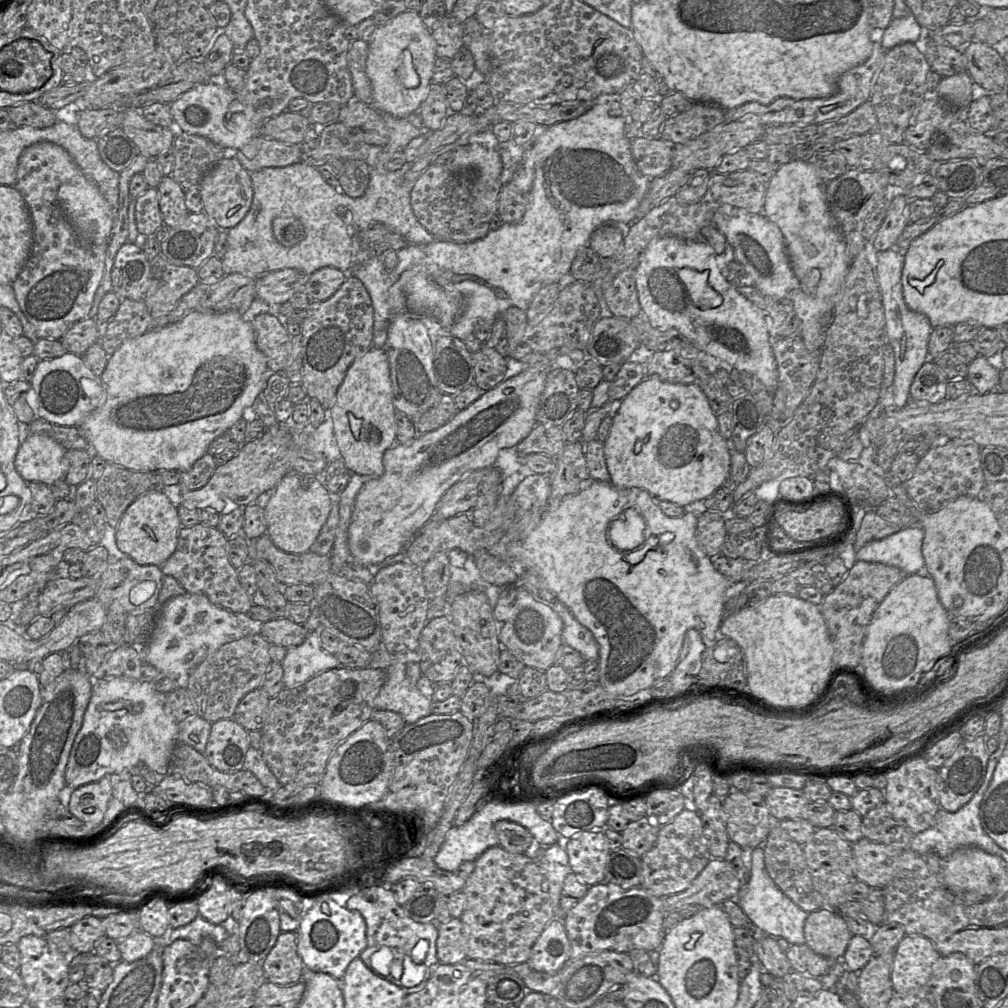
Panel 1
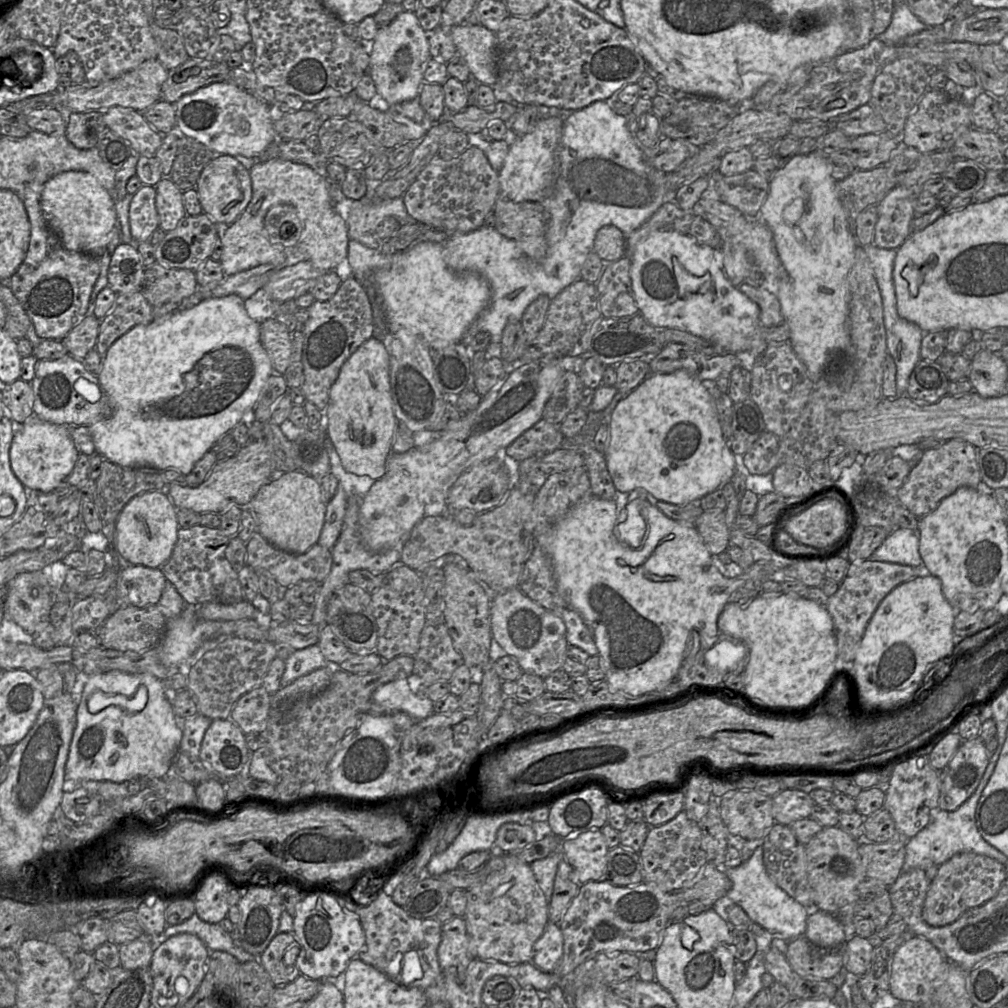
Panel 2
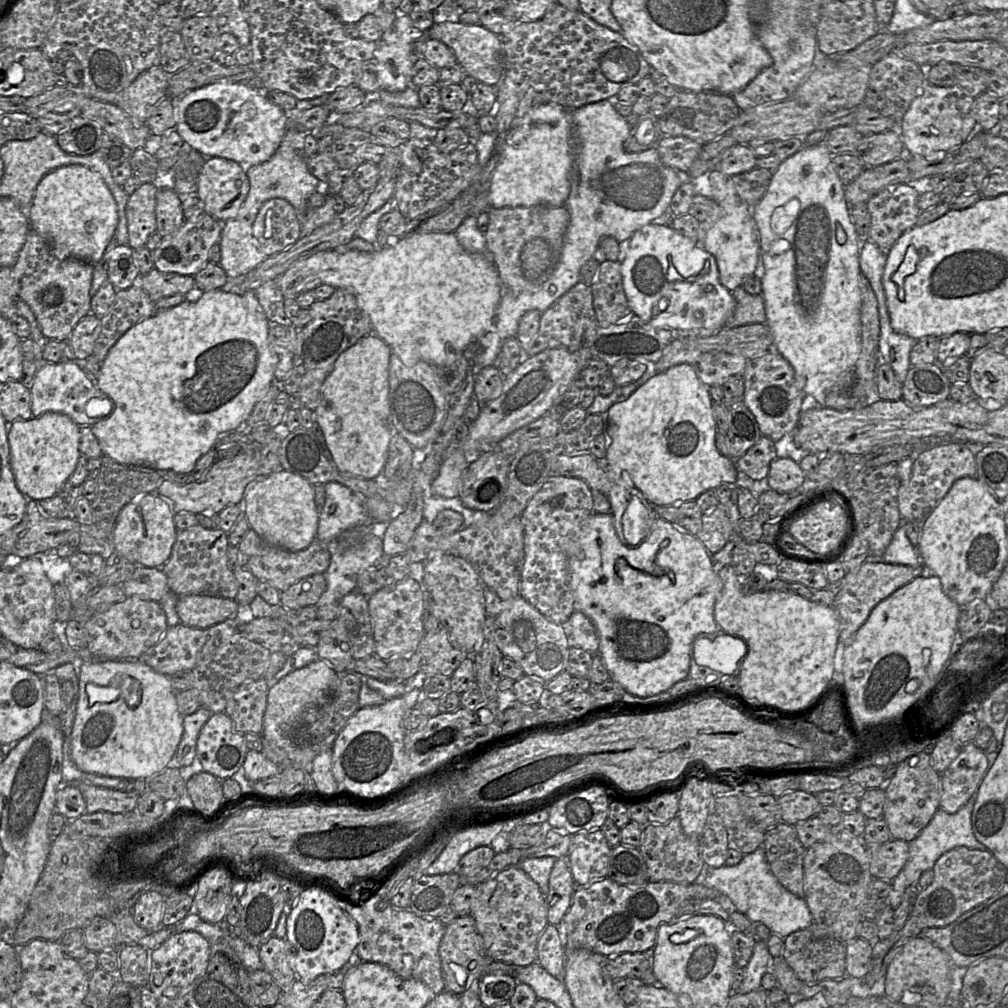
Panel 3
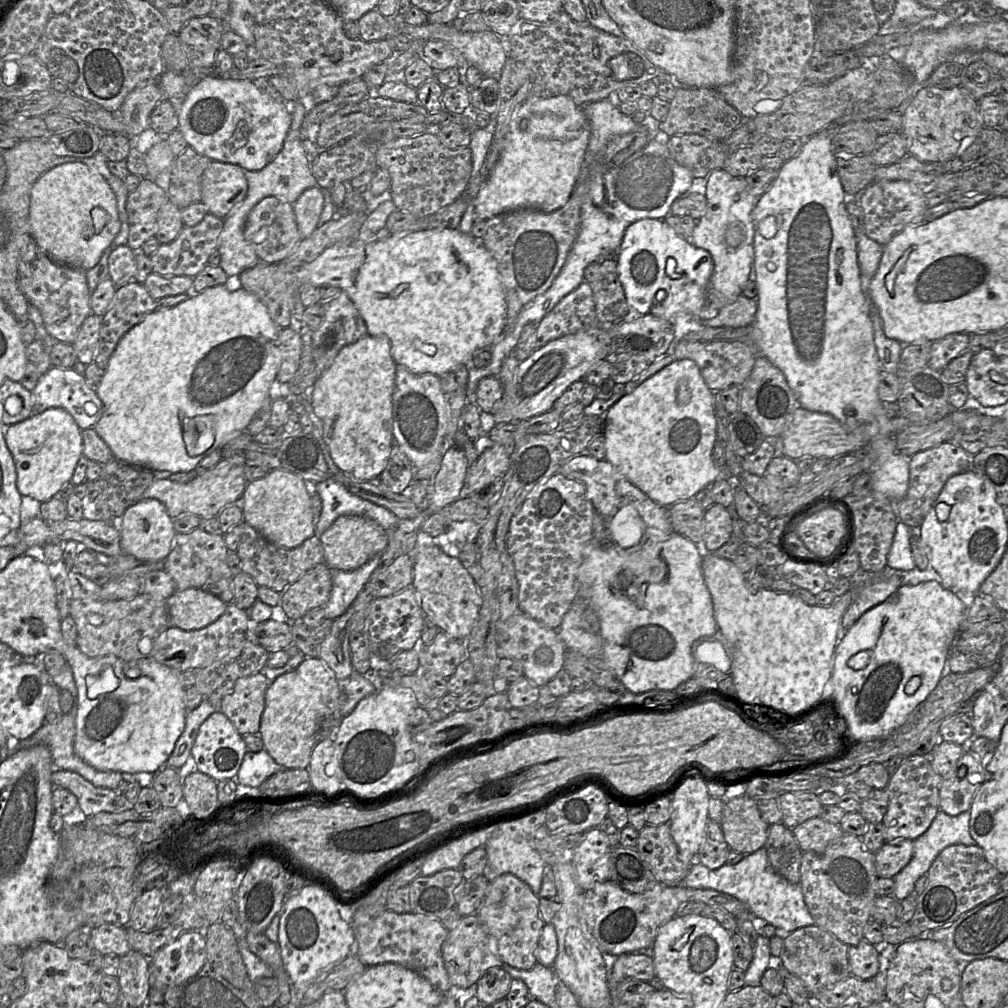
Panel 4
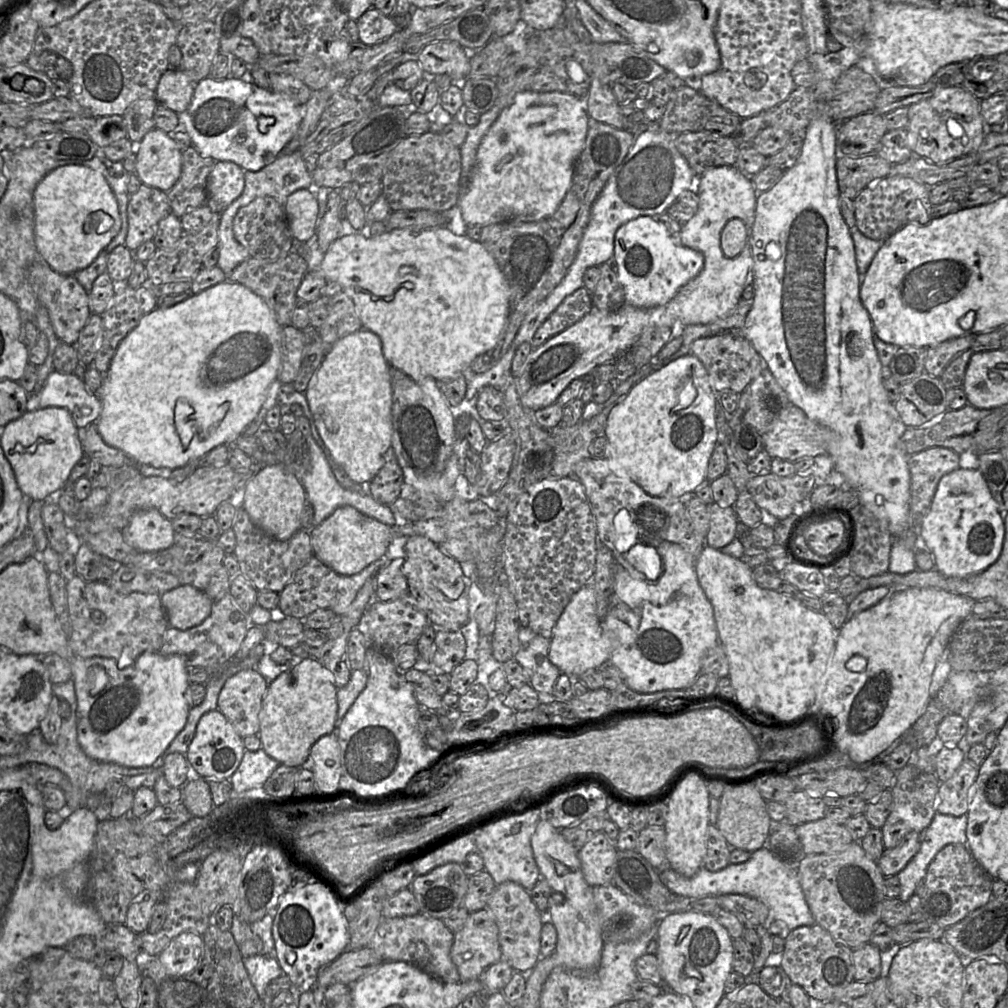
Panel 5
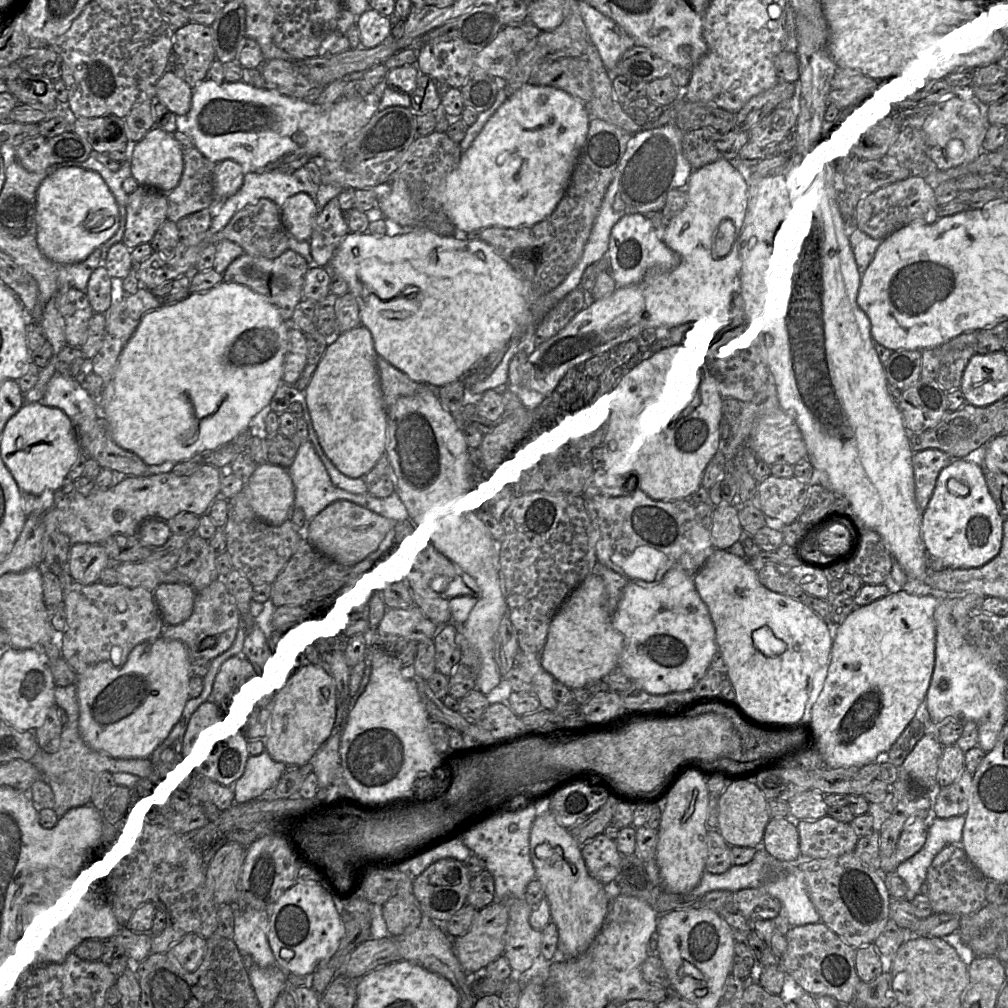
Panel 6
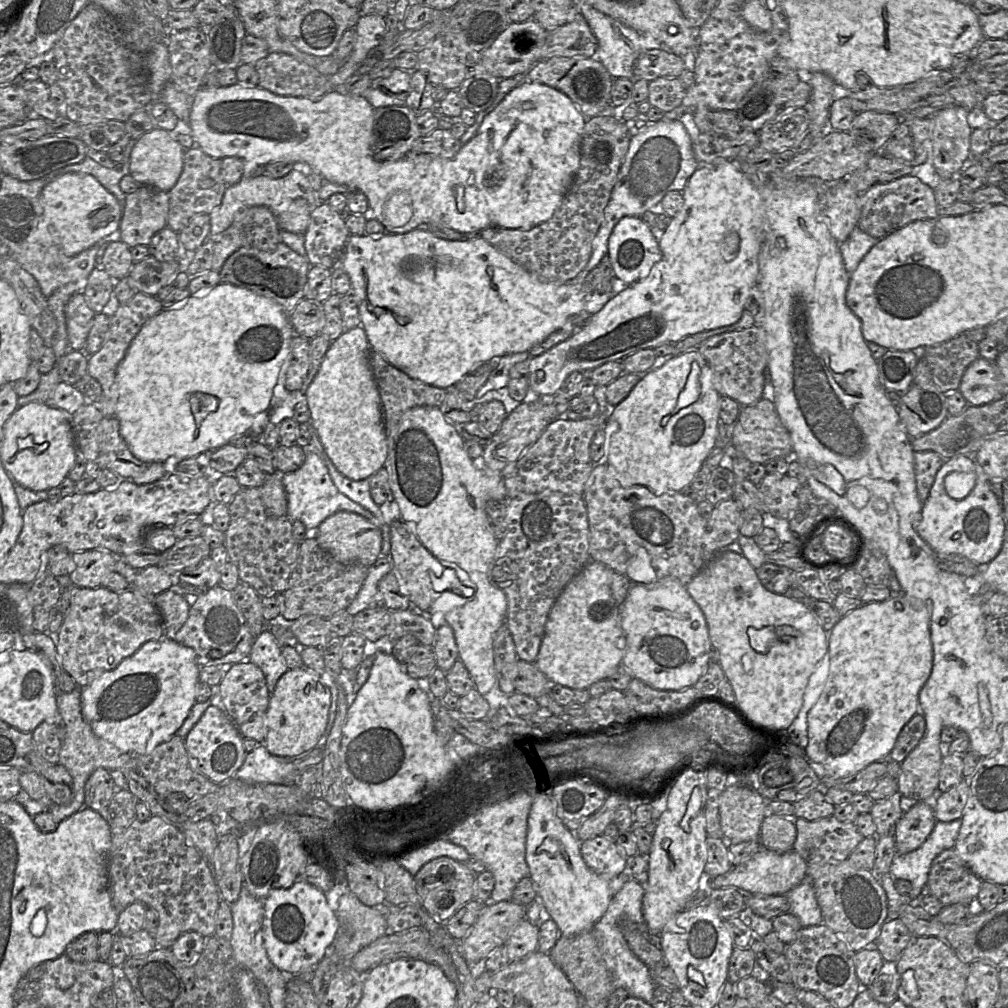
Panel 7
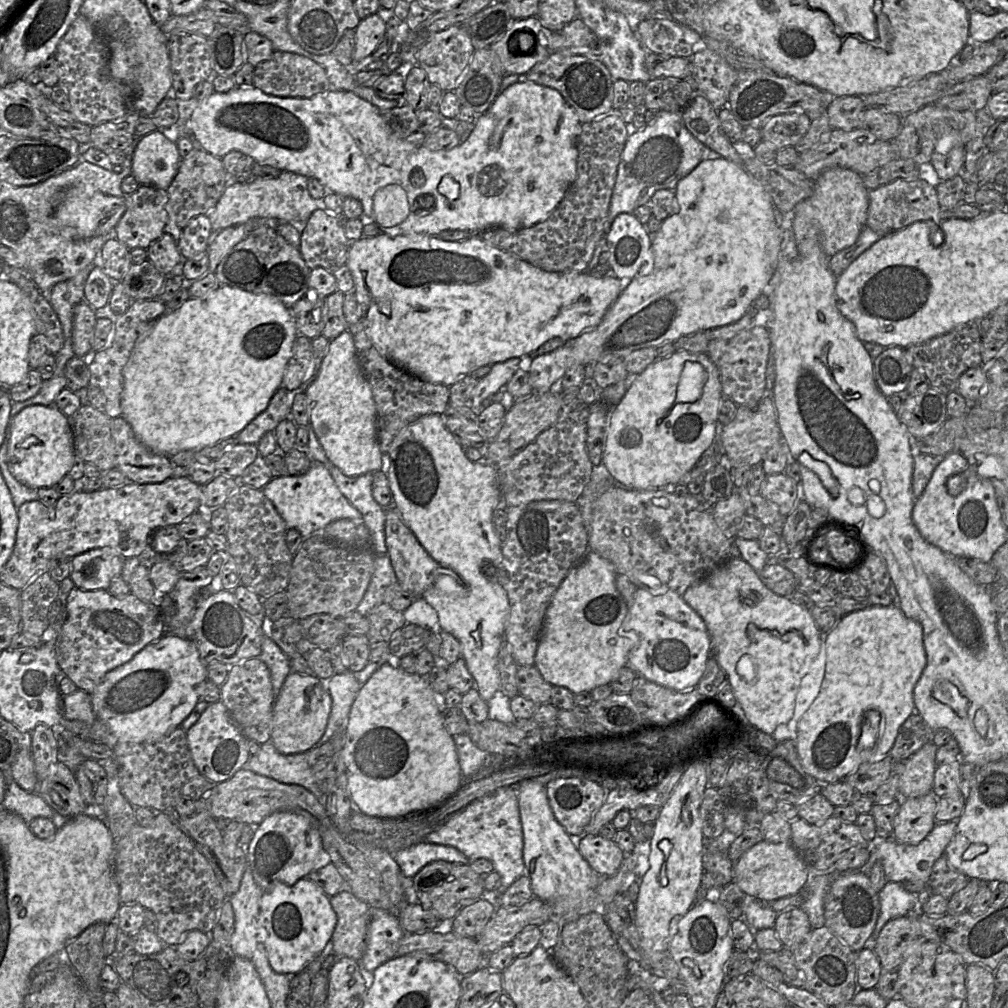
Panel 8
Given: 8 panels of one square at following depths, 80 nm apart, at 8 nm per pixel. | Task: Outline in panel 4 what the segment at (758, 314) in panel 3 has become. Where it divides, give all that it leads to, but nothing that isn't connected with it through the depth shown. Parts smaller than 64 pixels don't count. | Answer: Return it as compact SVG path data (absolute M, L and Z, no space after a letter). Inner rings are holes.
M740 294L736 300L709 319L702 320L702 324L708 327L744 327L751 325L757 313L756 298L747 298Z

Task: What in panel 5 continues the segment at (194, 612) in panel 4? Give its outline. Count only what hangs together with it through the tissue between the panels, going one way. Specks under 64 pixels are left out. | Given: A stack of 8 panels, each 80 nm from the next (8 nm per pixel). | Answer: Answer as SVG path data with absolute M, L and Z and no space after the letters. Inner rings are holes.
M180 585L160 595L169 627L188 630L211 613L213 600L191 585Z

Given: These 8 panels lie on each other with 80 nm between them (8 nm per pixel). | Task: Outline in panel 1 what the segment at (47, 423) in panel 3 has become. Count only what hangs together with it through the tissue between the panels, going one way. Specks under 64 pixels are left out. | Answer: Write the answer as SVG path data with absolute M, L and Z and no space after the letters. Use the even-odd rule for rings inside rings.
M30 433L20 444L15 456L15 468L26 482L52 485L64 479L68 470L66 449L50 436Z

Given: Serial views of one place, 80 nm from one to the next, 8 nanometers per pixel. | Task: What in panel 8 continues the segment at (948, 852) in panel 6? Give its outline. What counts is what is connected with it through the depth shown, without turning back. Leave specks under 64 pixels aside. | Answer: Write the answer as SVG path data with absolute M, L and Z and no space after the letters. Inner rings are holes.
M943 854L932 867L927 888L932 894L939 894L950 900L955 893L968 884L969 880L966 875L951 866Z

